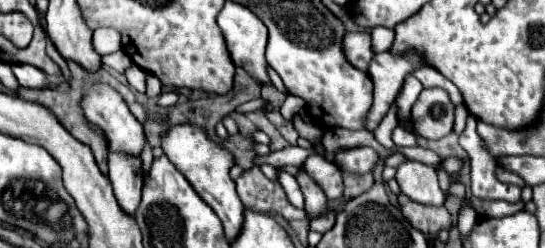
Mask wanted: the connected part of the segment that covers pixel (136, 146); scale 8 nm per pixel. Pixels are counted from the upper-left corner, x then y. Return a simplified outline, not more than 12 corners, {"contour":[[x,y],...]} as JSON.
{"contour":[[88,85],[80,107],[110,151],[140,155],[144,127],[108,85]]}

